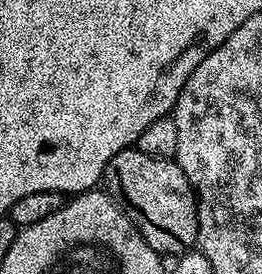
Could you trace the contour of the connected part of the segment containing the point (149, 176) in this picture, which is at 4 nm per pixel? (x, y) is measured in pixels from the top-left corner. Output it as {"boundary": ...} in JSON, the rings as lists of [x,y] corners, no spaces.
{"boundary":[[[138,147],[123,149],[117,155],[113,155],[113,159],[109,159],[101,185],[119,204],[123,214],[134,223],[145,243],[153,247],[153,251],[157,251],[160,255],[168,255],[167,253],[182,255],[196,248],[199,239],[197,219],[199,203],[195,200],[195,188],[189,183],[189,179],[185,179],[185,171],[181,171],[181,167],[174,159],[145,155]]]}

